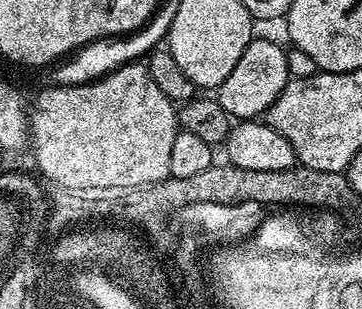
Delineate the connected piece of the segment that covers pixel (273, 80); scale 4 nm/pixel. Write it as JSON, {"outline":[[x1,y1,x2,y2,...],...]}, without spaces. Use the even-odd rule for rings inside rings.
{"outline":[[256,36,253,37,250,44,246,44,246,52,242,52,238,64,234,64,230,76,226,76,226,80,222,80,222,84,215,91,214,97,216,101,222,104,222,108,228,114,229,119,256,120,267,115,270,104,274,104,274,100,278,100,282,88,286,88,289,77,288,50,285,47,280,47,276,42,271,42,268,38]]}

